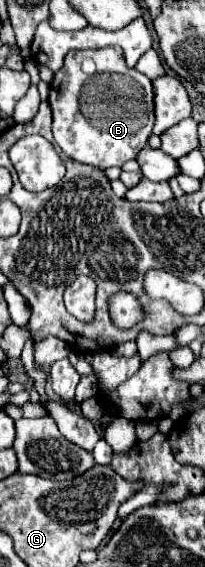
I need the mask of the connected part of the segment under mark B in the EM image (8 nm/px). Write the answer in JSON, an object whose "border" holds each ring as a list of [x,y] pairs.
{"border":[[[121,47],[69,51],[51,87],[49,105],[53,109],[53,135],[67,157],[107,169],[121,167],[147,147],[147,137],[155,123],[153,83],[147,75],[125,65]]]}

